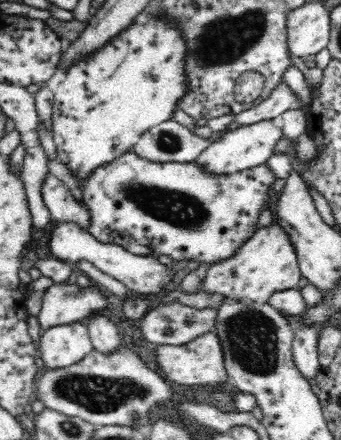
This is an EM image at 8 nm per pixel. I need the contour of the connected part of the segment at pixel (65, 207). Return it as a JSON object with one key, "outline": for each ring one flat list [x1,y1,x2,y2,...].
{"outline":[[49,175,43,181,41,197,50,216,57,222,74,222,89,231,88,208,74,199,71,191,54,175]]}

